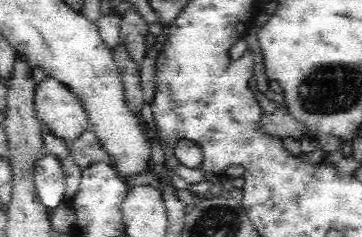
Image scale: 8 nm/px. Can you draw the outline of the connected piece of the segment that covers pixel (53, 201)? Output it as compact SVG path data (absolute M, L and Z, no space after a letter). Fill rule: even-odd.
M52 154L52 156L44 156L42 160L36 160L34 188L36 188L40 204L46 206L48 210L54 210L60 204L64 204L66 178L60 166L60 158Z

